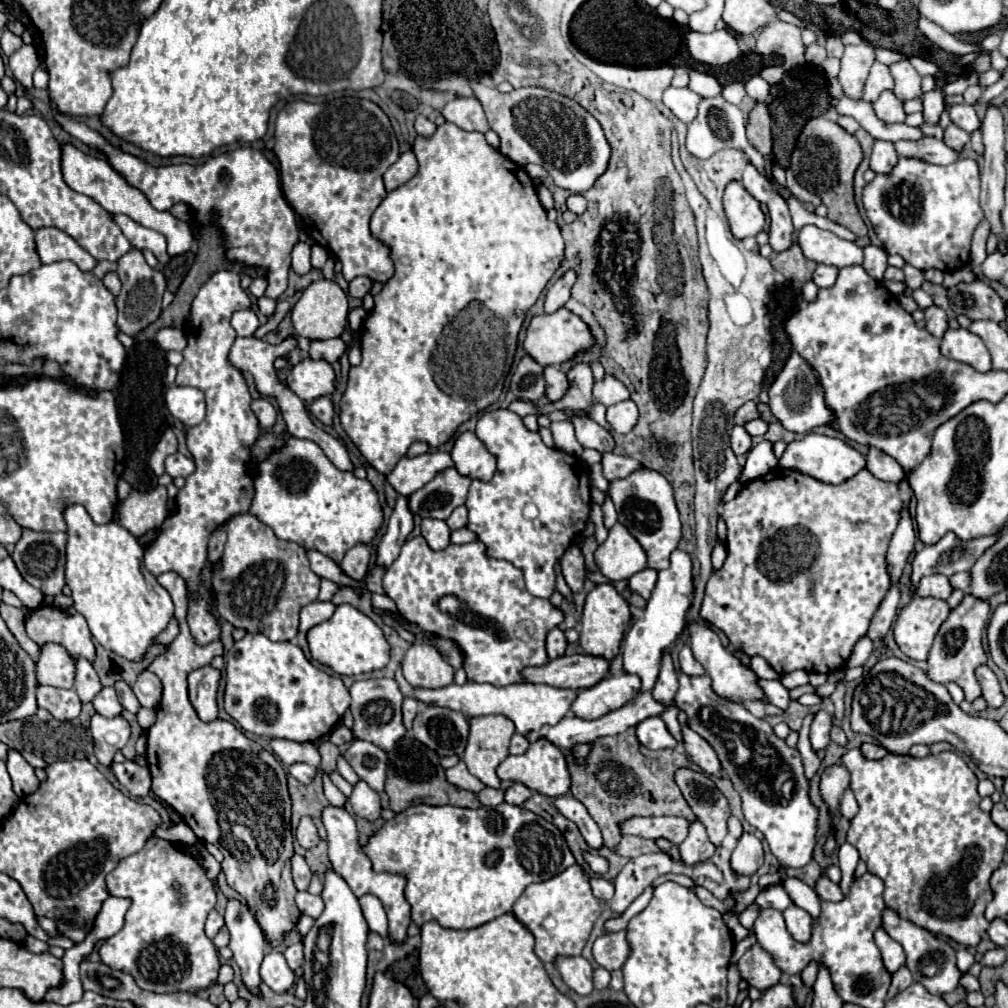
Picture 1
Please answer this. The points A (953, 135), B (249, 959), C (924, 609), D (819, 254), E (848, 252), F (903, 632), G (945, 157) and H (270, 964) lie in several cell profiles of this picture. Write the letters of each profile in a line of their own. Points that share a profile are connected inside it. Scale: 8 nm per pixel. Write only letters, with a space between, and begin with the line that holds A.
A
B
C F
D E
G
H

